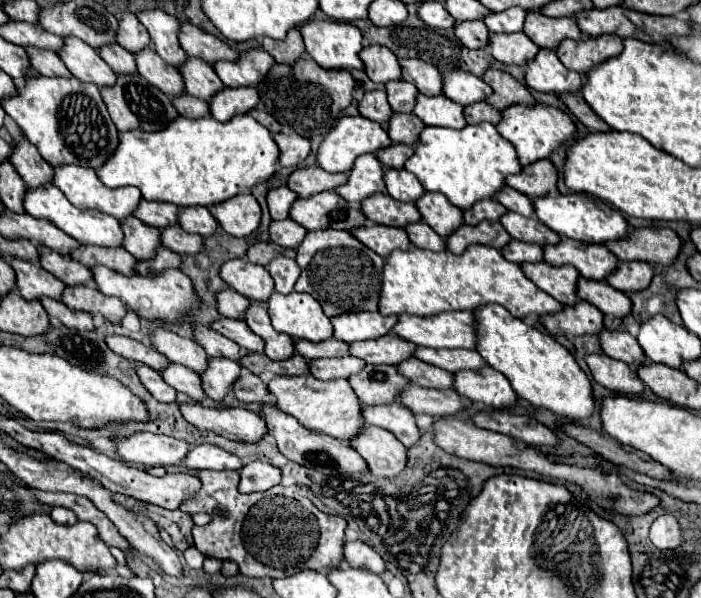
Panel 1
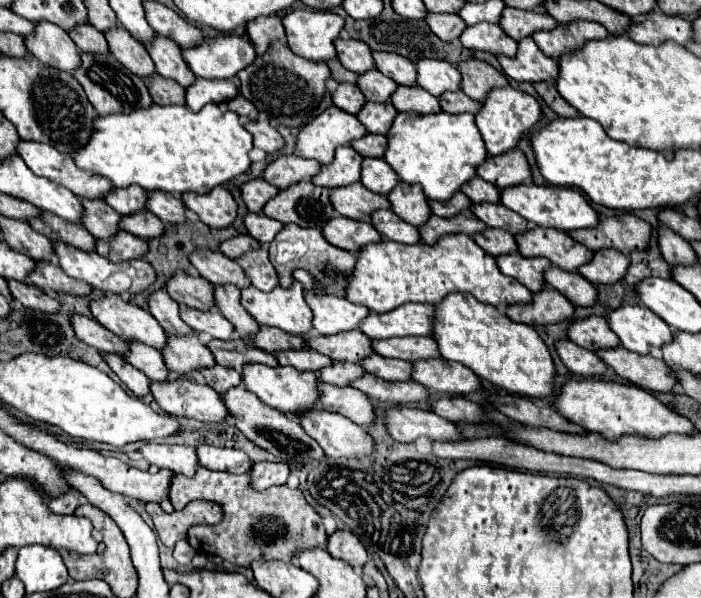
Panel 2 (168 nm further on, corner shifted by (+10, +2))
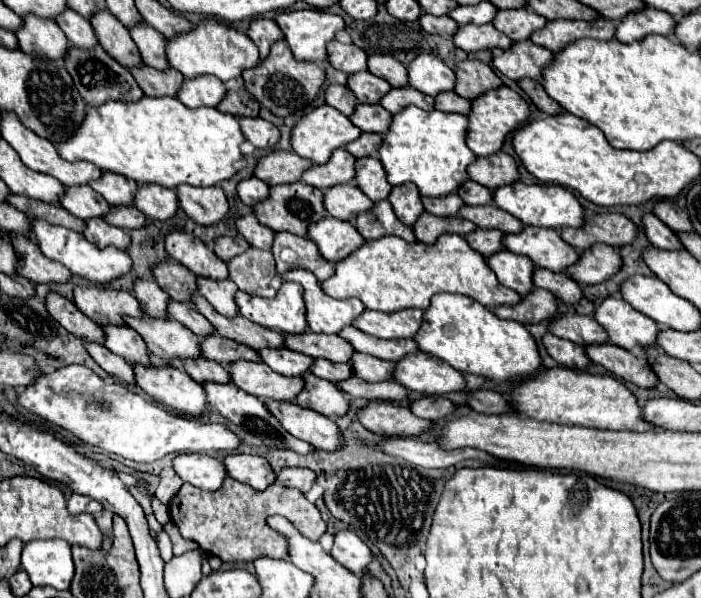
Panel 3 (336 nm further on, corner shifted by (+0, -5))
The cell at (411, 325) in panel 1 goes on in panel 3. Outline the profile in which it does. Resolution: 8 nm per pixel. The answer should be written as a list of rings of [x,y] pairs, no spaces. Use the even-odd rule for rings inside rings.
[[[406,308],[398,312],[376,312],[376,310],[364,310],[358,320],[354,320],[354,328],[376,336],[376,338],[414,338],[422,324],[422,310],[418,308]]]

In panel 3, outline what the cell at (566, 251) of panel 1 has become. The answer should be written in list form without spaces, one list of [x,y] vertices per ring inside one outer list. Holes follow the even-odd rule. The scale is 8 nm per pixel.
[[[526,226],[518,234],[506,234],[502,244],[514,254],[528,256],[538,268],[552,272],[564,272],[578,260],[578,252],[560,238],[558,230],[552,228]]]

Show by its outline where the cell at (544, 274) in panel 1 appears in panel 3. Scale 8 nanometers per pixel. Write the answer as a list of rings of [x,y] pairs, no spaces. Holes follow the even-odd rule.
[[[510,250],[494,252],[494,256],[486,258],[488,268],[496,274],[498,282],[518,294],[528,294],[534,284],[532,284],[532,272],[536,266],[532,264],[530,258],[514,254]]]

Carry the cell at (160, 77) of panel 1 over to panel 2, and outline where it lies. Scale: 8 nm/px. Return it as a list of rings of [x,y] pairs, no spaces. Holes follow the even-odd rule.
[[[124,27],[110,29],[106,33],[106,41],[110,47],[110,53],[134,75],[148,79],[156,73],[156,67],[152,65],[152,59],[148,57],[146,47],[136,41]]]

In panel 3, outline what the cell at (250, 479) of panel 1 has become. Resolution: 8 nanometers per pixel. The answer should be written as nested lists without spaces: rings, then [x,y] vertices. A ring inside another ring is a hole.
[[[282,468],[278,472],[276,482],[286,488],[298,488],[300,492],[306,494],[312,488],[312,484],[316,482],[316,474],[308,468]]]

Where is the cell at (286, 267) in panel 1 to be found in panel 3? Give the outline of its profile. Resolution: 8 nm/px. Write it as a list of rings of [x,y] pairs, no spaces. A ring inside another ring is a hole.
[[[248,248],[246,252],[228,260],[230,280],[246,294],[274,298],[276,290],[272,288],[272,278],[276,276],[276,264],[270,250]]]

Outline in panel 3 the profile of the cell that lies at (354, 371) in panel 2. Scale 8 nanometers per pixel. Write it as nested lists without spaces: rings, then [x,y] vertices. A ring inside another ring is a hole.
[[[316,360],[312,366],[310,366],[310,372],[318,378],[324,378],[328,382],[342,382],[346,378],[352,376],[352,368],[348,364],[334,364],[330,360]]]

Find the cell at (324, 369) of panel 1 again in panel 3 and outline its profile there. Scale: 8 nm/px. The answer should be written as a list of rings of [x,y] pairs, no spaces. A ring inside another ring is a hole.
[[[264,348],[264,350],[258,350],[258,356],[262,356],[262,362],[268,364],[272,370],[286,376],[302,376],[302,372],[306,372],[314,362],[312,358],[288,348],[278,348],[278,350]]]

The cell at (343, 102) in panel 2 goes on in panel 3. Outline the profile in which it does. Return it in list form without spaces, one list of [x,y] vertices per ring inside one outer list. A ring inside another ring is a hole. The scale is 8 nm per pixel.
[[[330,84],[324,90],[324,100],[328,102],[328,106],[340,110],[346,116],[350,116],[354,112],[354,106],[358,104],[356,96],[346,86],[338,86],[338,84]]]

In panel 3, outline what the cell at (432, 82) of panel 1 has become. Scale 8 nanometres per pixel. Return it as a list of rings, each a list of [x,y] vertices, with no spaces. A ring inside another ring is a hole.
[[[370,56],[368,70],[374,76],[384,78],[388,84],[392,84],[392,88],[402,88],[408,84],[406,68],[398,60],[394,60],[392,56]]]

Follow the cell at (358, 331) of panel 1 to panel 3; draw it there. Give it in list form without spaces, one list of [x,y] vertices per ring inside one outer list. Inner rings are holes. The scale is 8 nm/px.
[[[292,268],[282,274],[282,280],[292,280],[302,284],[304,288],[304,304],[306,304],[306,322],[312,332],[322,334],[338,334],[344,326],[350,326],[356,316],[362,314],[364,304],[358,298],[334,300],[322,292],[316,276],[310,270]]]

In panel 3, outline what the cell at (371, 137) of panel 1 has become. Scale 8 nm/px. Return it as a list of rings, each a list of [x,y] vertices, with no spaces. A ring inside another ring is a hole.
[[[322,104],[322,106],[316,106],[310,114],[304,114],[292,128],[292,134],[290,134],[290,144],[292,144],[292,150],[302,156],[302,158],[308,158],[312,160],[314,164],[326,164],[326,160],[332,156],[332,152],[336,148],[342,148],[342,144],[348,144],[352,140],[356,140],[360,136],[360,128],[356,128],[348,116],[344,116],[342,112]]]

